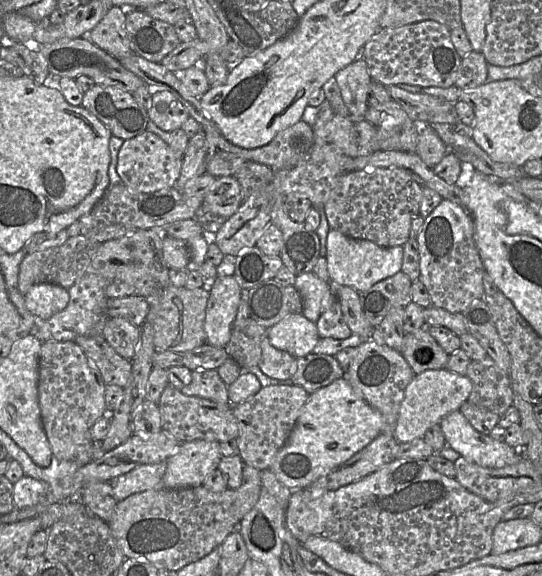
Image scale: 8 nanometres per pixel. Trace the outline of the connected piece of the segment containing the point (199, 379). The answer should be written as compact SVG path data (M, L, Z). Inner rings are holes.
M196 369L192 371L192 381L184 386L182 393L209 399L219 404L228 405L228 386L221 379L217 370Z

